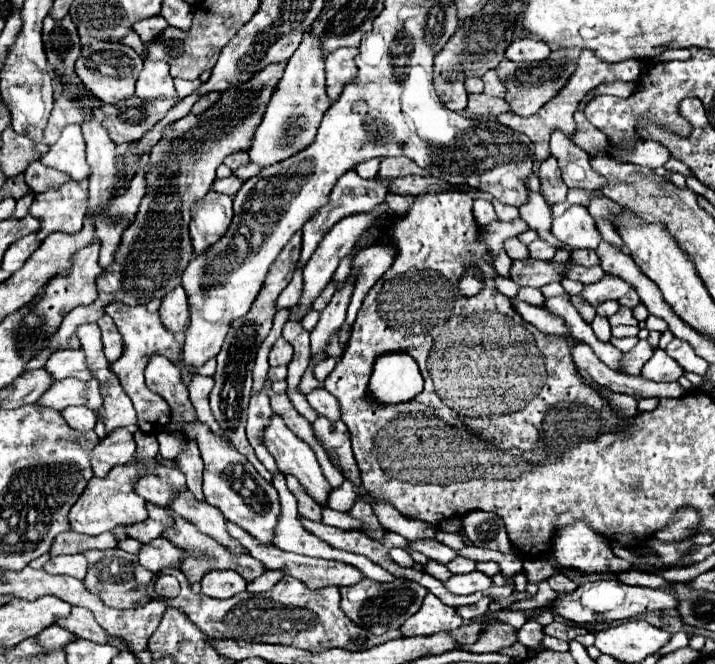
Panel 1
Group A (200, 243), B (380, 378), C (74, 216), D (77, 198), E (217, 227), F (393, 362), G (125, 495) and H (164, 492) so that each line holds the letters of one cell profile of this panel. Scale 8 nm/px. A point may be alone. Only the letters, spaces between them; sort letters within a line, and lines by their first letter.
A E
B F
C D
G
H

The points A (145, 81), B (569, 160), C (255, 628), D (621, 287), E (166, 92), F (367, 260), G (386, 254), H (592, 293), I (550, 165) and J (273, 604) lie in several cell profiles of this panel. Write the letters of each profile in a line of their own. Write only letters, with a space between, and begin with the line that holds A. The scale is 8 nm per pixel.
A E
B
C J
D H
F G
I

